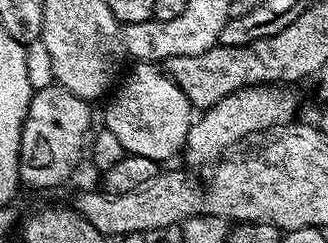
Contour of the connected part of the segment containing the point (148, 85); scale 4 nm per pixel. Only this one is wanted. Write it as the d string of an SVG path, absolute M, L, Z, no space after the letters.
M137 62L132 68L134 68L130 75L123 78L123 81L115 88L115 91L111 94L112 99L109 101L106 111L104 113L104 127L113 132L115 136L119 139L122 147L125 149L127 154L132 153L136 155L146 155L147 158L154 159L161 163L166 163L168 159L172 158L175 154L176 156L183 150L185 140L189 135L189 127L192 125L194 120L194 110L186 99L186 95L176 84L173 83L171 77L164 73L164 71L153 62Z

